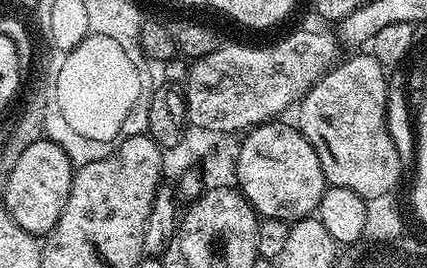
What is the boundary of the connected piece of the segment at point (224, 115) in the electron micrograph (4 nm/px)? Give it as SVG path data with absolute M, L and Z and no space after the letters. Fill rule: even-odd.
M303 29L300 33L291 33L284 41L279 41L276 45L227 45L227 43L220 44L218 49L210 52L205 57L196 58L189 66L187 71L187 79L183 87L183 94L186 99L186 111L188 124L191 127L207 129L211 132L215 132L218 135L225 135L225 133L235 133L238 129L242 131L250 130L256 125L262 125L272 119L278 118L279 113L283 113L287 108L294 106L296 103L303 100L303 96L319 82L320 77L327 72L328 69L332 68L340 60L341 54L340 42L337 40L336 34L322 33L321 30L315 29Z

